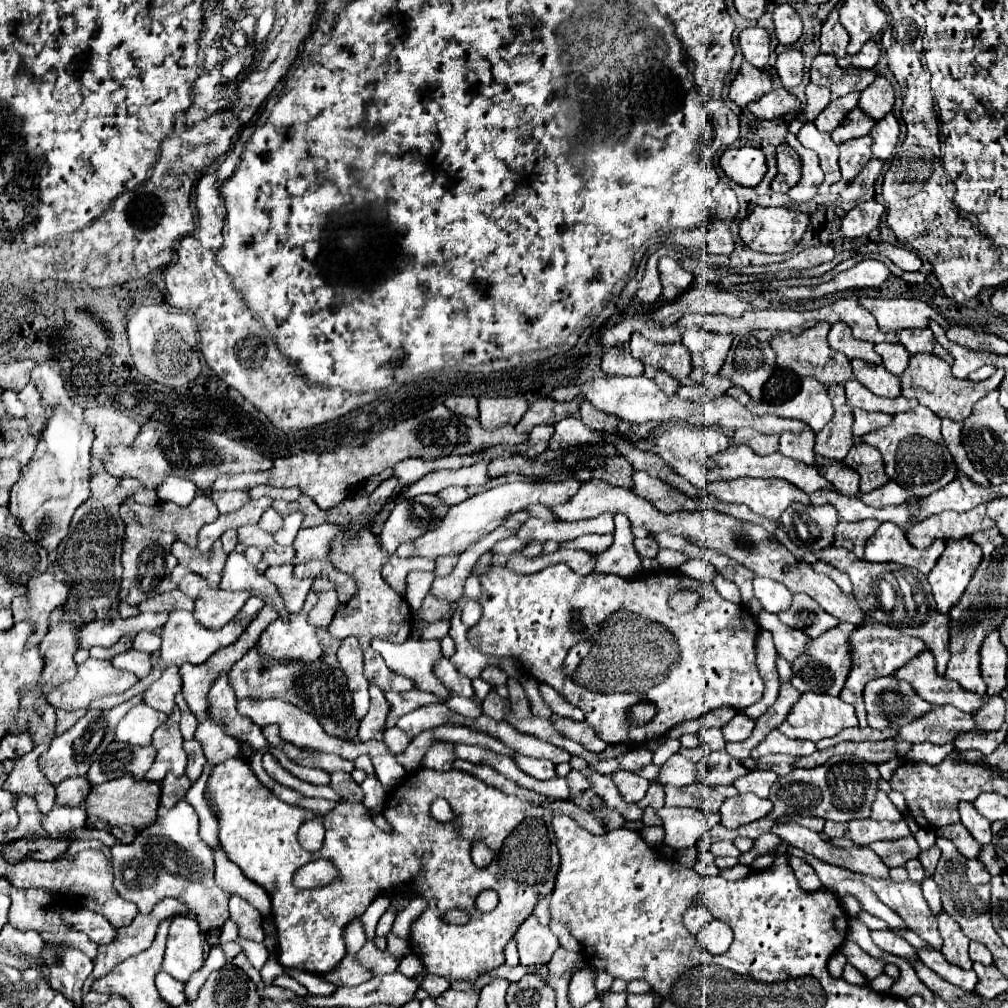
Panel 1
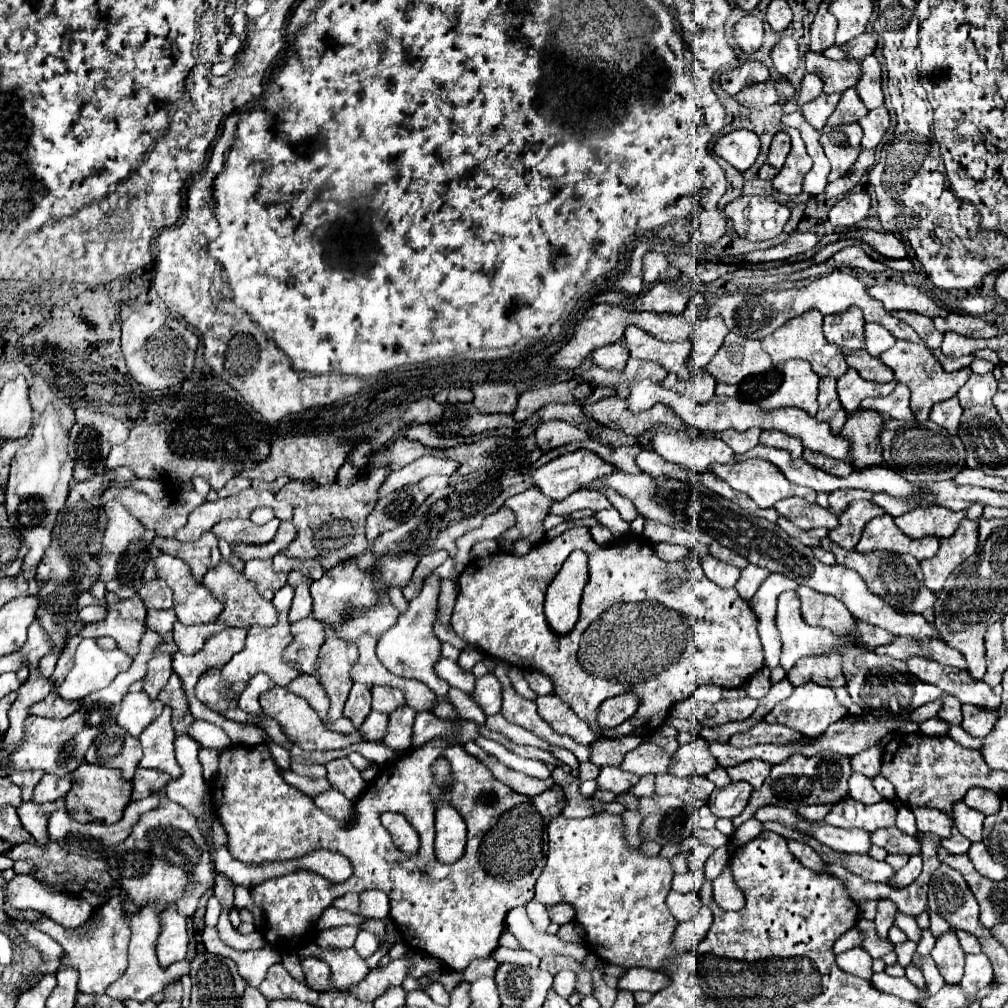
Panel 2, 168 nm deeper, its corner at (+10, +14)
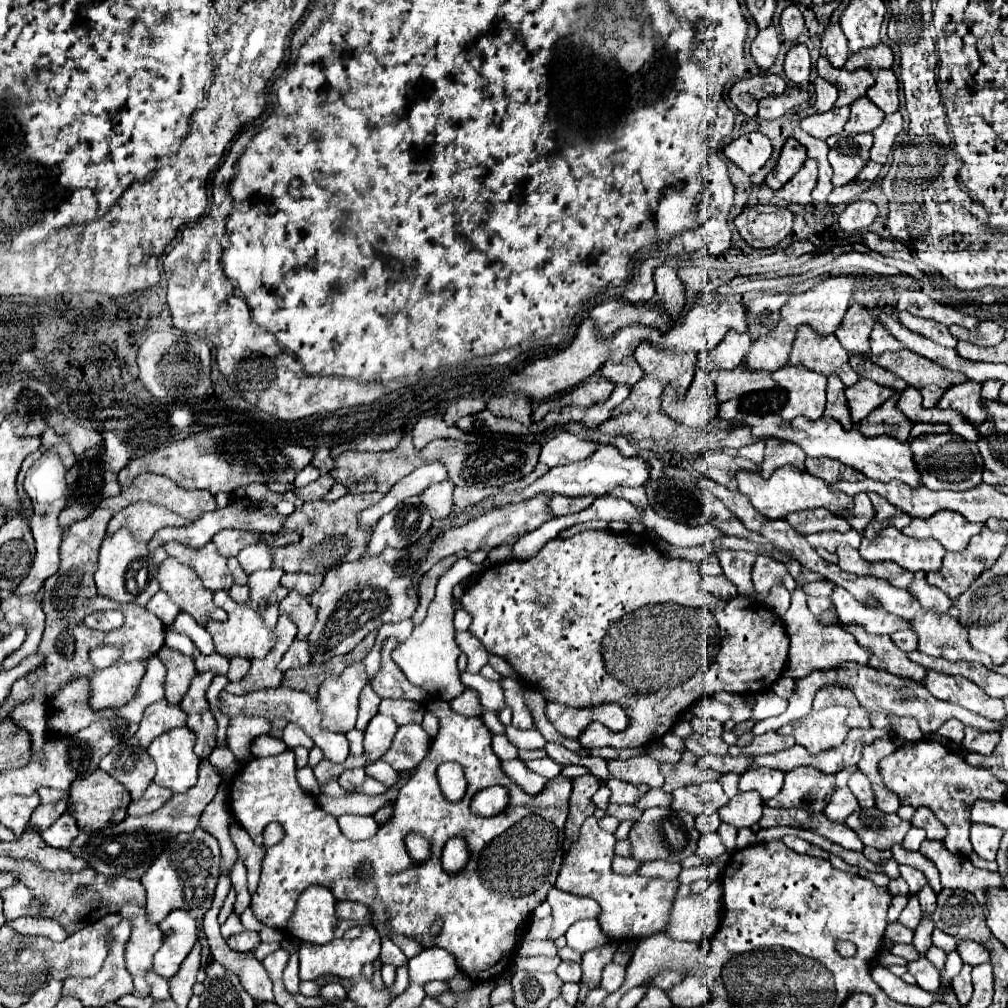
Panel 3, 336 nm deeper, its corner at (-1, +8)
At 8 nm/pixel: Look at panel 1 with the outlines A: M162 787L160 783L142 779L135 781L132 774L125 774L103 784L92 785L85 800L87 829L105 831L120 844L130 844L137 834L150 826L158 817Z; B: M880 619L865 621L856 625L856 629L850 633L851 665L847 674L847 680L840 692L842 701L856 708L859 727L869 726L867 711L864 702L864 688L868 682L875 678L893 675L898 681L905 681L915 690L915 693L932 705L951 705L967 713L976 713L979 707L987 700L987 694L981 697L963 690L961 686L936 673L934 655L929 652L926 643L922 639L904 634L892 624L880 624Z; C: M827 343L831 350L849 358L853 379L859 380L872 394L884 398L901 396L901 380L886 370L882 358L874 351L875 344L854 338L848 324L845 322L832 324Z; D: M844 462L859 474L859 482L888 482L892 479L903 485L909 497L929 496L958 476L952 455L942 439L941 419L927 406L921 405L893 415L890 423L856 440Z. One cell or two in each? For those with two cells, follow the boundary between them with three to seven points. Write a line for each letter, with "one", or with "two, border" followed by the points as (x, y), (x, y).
A: one
B: two, border (928, 651), (923, 650), (920, 653), (914, 654), (898, 667), (893, 672), (893, 675)
C: two, border (850, 360), (858, 357), (867, 362), (882, 365)
D: two, border (859, 440), (873, 445), (879, 451), (885, 473), (889, 478)

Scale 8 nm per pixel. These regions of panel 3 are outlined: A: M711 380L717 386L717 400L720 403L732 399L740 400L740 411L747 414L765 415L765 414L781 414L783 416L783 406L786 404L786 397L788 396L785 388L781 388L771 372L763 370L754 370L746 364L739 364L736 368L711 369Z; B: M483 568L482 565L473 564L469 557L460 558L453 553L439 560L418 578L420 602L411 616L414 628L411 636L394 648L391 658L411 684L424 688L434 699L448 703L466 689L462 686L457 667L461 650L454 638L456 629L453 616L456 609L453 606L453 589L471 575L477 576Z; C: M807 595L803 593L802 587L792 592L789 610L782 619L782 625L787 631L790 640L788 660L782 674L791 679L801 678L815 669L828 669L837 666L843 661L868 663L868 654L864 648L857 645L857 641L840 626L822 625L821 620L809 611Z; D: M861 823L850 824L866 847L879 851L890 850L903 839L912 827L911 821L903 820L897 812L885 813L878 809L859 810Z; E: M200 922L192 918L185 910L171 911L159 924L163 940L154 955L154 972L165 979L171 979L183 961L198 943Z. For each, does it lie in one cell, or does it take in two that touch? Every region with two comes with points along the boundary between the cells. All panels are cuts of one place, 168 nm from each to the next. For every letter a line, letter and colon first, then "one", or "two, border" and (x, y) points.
A: one
B: two, border (460, 558), (438, 579), (432, 600), (428, 604), (423, 619), (414, 625)
C: one
D: one
E: one

